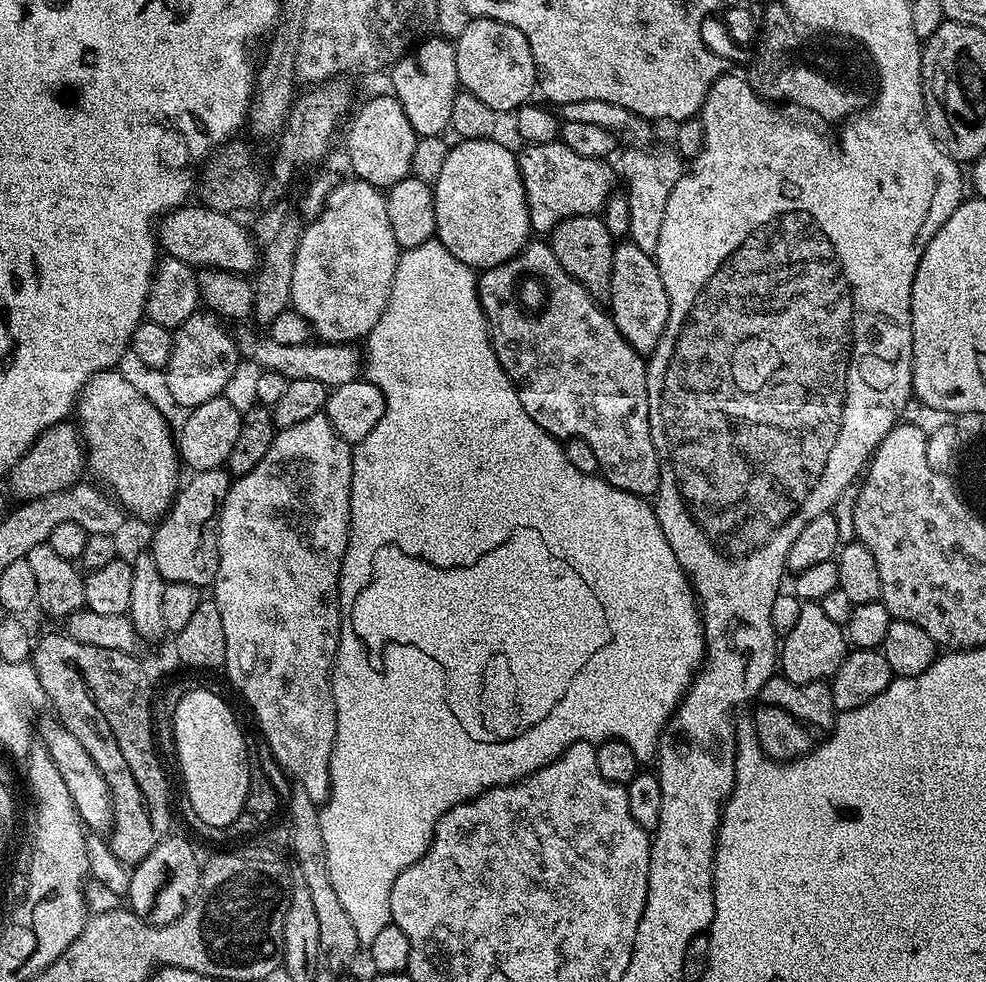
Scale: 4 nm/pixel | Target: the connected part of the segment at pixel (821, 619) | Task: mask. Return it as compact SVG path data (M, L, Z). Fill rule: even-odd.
M804 602L802 614L798 614L794 630L783 633L782 643L778 648L778 668L785 679L796 685L828 682L838 670L838 666L842 666L849 651L850 645L842 625L831 620L822 611L819 602Z

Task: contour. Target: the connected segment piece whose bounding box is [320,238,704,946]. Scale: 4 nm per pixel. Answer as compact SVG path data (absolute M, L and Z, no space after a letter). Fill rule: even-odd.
M435 238L422 242L422 246L403 249L398 266L394 270L394 282L386 310L366 338L368 356L366 352L362 368L368 381L378 386L378 390L382 390L386 398L386 410L378 426L374 426L374 430L370 430L370 434L366 434L366 438L362 438L362 442L355 445L352 453L350 530L340 571L340 641L336 651L336 661L332 663L332 697L336 707L336 737L330 754L332 789L326 803L320 808L322 842L326 842L326 866L330 866L330 882L334 882L338 899L346 909L346 914L350 914L350 922L354 922L354 931L358 934L358 942L361 946L372 945L375 936L387 924L392 923L390 890L394 886L394 878L398 878L398 874L402 874L406 866L418 862L418 858L426 854L436 823L442 818L442 814L446 814L454 806L465 804L467 800L473 800L475 796L490 791L491 788L501 788L503 784L514 784L523 780L542 766L554 762L571 744L579 740L587 740L594 745L602 740L621 740L626 742L626 746L630 746L630 750L634 750L640 761L655 761L660 746L660 735L664 732L664 727L667 726L676 707L680 705L680 699L687 694L693 678L700 670L700 665L704 663L704 621L700 614L700 606L688 576L682 570L678 558L674 558L674 550L670 550L670 542L666 542L666 534L662 534L655 507L647 499L630 494L626 490L618 490L599 475L591 476L570 466L570 458L566 458L564 453L564 444L546 430L542 430L542 426L538 426L538 422L528 418L526 413L521 412L512 379L504 372L492 349L492 337L488 335L488 323L476 293L476 277L477 273L473 269L458 258L454 258L454 254L450 254L450 250L446 250L446 246L442 246Z

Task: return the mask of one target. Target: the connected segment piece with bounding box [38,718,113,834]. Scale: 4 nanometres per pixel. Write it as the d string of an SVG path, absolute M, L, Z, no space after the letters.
M56 718L42 721L40 730L38 726L38 736L44 739L41 740L42 747L50 754L50 758L54 758L54 766L58 766L58 772L70 790L70 798L74 798L74 806L83 827L96 834L107 833L113 826L111 790L86 747Z

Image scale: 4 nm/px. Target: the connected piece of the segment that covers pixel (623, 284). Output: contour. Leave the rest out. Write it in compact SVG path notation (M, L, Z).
M631 242L617 243L610 278L611 304L610 315L618 326L622 338L626 338L626 342L630 342L630 346L634 346L636 352L652 353L666 330L670 314L666 286L662 286L662 274L658 274L653 253L638 250L638 246Z

